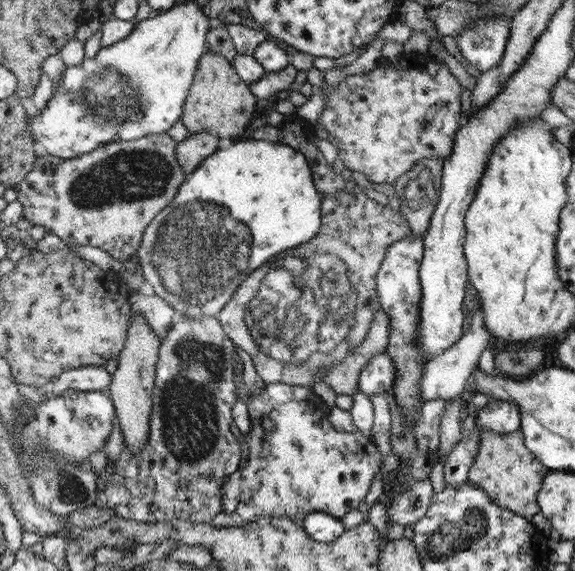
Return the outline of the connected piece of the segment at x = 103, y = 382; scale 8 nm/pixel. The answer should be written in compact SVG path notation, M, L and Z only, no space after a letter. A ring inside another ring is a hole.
M90 365L89 367L78 367L57 376L48 386L40 388L45 398L61 395L65 390L76 389L79 391L100 391L112 382L113 374L106 371L102 365Z

